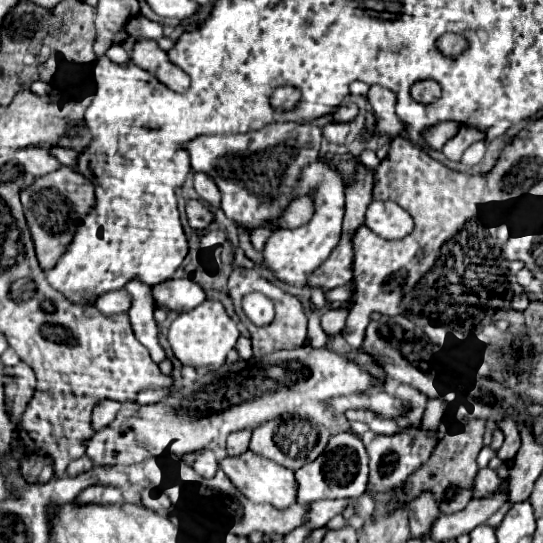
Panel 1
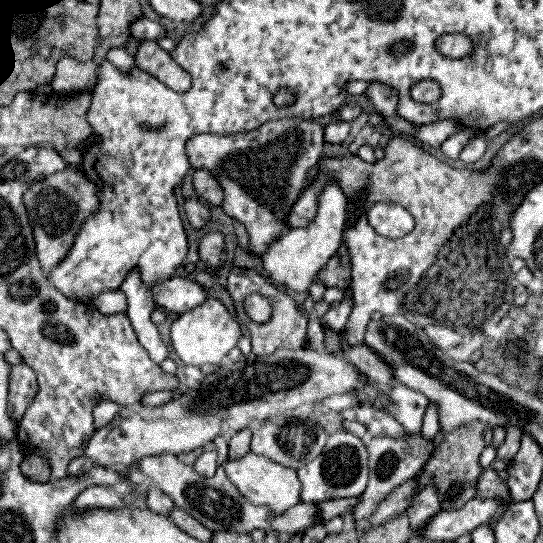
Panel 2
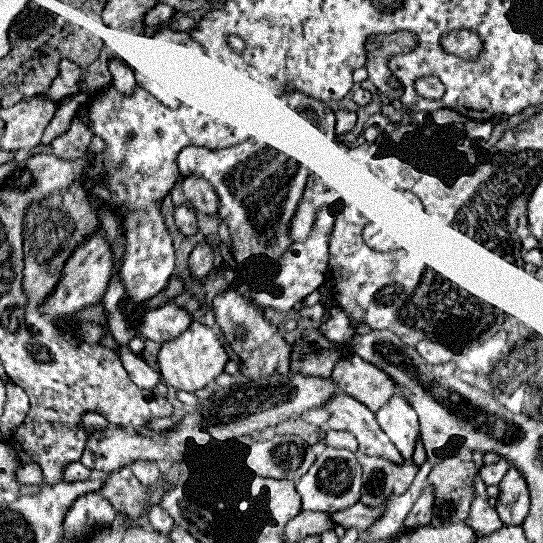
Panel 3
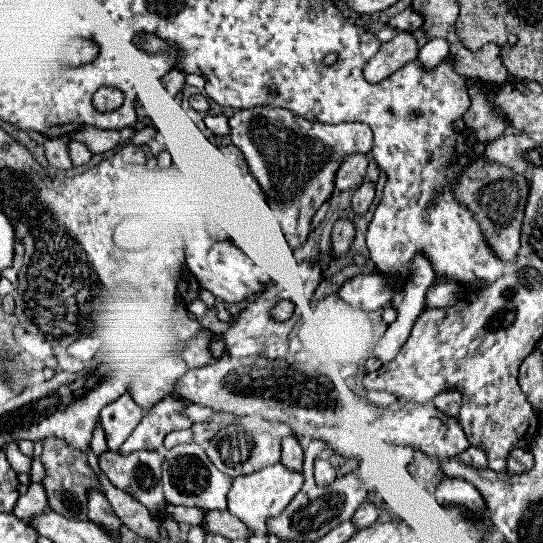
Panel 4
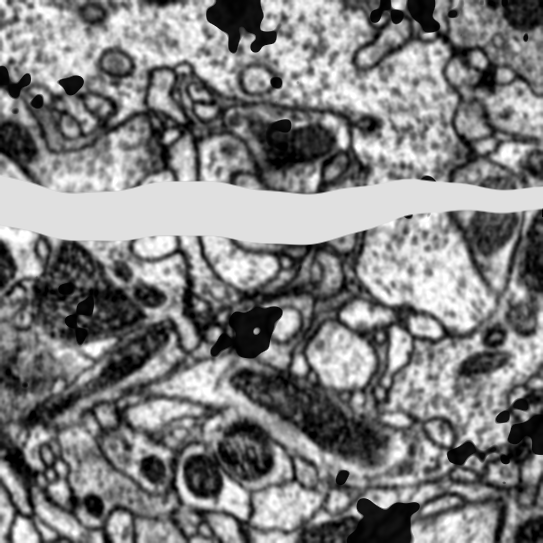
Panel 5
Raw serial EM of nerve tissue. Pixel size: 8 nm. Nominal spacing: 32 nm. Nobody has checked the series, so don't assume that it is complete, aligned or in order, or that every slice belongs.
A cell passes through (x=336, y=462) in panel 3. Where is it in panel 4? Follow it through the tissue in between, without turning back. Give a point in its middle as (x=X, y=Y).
(x=189, y=480)

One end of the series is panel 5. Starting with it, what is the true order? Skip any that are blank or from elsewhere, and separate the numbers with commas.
5, 1, 2, 4, 3

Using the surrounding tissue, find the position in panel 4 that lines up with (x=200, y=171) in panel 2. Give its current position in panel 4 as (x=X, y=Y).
(x=358, y=158)

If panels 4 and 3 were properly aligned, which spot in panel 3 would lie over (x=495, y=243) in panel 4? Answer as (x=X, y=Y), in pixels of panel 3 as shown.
(x=47, y=280)

